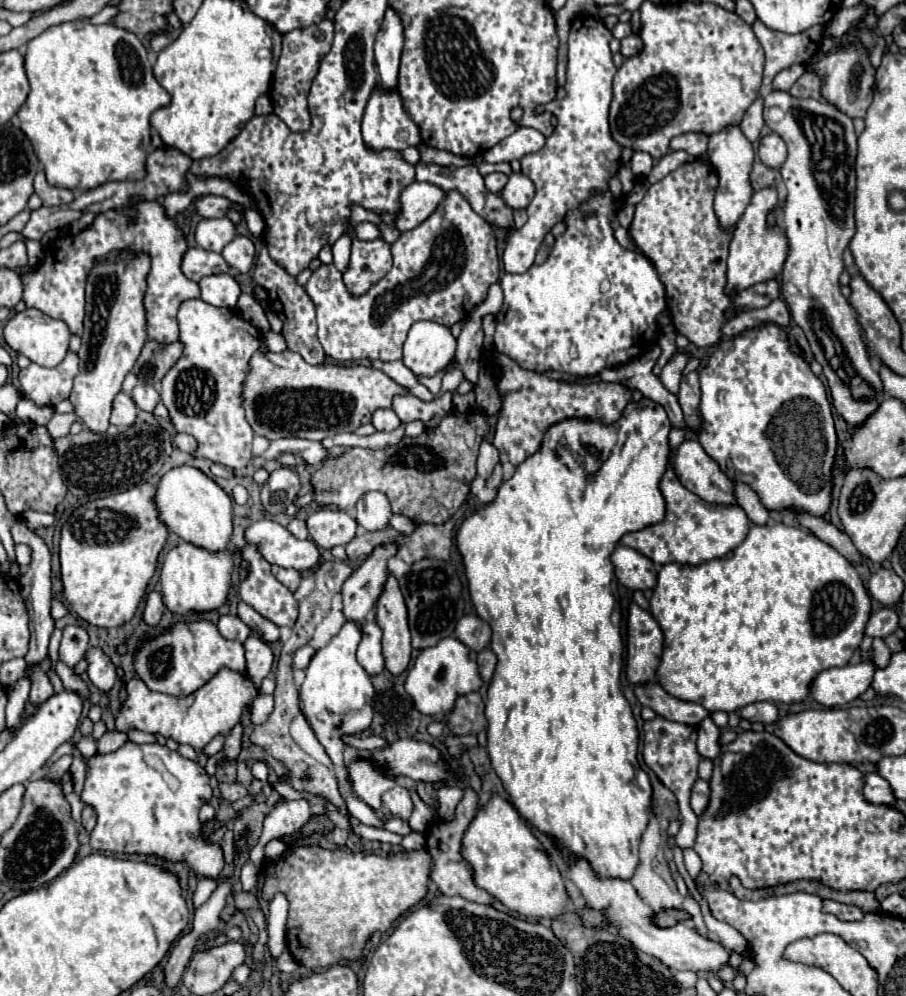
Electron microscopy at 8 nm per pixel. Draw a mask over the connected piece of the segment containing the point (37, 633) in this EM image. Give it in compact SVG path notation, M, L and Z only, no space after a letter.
M15 523L11 527L11 535L13 535L13 541L23 541L27 543L31 549L33 549L33 561L31 565L27 567L27 571L21 575L19 583L21 583L21 595L27 603L27 609L29 609L29 629L31 629L31 645L29 645L29 653L25 655L25 661L27 661L27 667L33 667L33 663L43 663L47 659L47 647L49 647L49 637L55 629L55 621L51 617L51 553L47 549L47 545L43 543L43 539L27 529L25 523Z

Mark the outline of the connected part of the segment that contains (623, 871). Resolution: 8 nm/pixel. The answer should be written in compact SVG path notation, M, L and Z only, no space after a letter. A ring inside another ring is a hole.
M643 397L639 403L629 399L625 411L617 425L599 425L599 421L583 421L581 419L563 419L549 427L543 437L541 447L529 459L525 459L513 473L511 479L505 479L497 491L497 497L491 503L485 503L473 515L469 515L459 531L457 531L457 549L461 553L465 575L469 579L469 595L473 607L481 619L491 625L493 639L491 649L497 655L497 669L493 681L489 685L485 717L487 717L487 751L491 757L491 765L495 773L501 777L511 803L521 813L521 817L533 823L539 831L549 835L567 851L589 859L591 867L599 877L621 877L631 879L635 867L639 863L639 841L649 823L651 813L651 783L647 773L639 767L637 761L637 723L633 719L631 707L625 701L619 689L621 663L623 663L623 637L621 637L621 605L617 595L617 577L613 575L611 553L617 547L621 535L629 531L641 531L641 527L651 527L653 523L661 523L661 515L665 515L665 499L661 499L661 475L669 463L669 431L671 421L663 409L663 405ZM599 471L599 481L591 481Z

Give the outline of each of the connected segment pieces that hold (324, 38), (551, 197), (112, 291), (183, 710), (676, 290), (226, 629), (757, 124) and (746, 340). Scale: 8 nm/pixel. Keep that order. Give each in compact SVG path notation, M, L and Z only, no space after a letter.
M323 19L317 25L295 29L283 35L283 51L277 61L269 95L273 101L273 113L281 117L291 131L307 131L311 127L311 119L307 111L307 93L319 69L321 57L331 49L331 41L333 41L333 21L327 21L327 19Z
M581 17L573 21L569 33L569 65L567 65L567 97L549 103L547 109L557 117L553 135L543 149L521 159L521 173L535 185L535 197L527 207L527 223L519 231L511 231L503 253L507 273L525 273L535 259L543 237L559 223L569 209L585 201L593 189L607 189L609 179L619 171L623 147L609 135L609 103L611 81L617 67L611 61L611 31L597 17Z
M111 253L107 261L101 265L95 265L87 279L87 305L85 305L85 333L81 337L81 349L79 349L79 377L75 379L73 391L71 391L71 405L75 407L75 415L81 419L83 427L89 429L95 435L105 435L109 429L109 415L111 415L111 403L115 395L121 391L121 383L127 373L131 373L141 347L145 345L145 307L143 307L143 293L145 293L145 277L149 273L149 257L139 255L133 257L131 253Z
M221 669L201 689L183 699L155 693L141 679L131 679L127 683L127 699L115 717L115 729L121 733L131 729L159 733L165 739L173 739L179 745L191 745L195 751L201 751L213 737L227 735L233 729L233 725L241 719L243 709L255 699L255 695L257 691L251 679L231 669Z
M707 159L683 163L647 189L629 227L635 245L655 265L667 289L667 309L673 327L697 347L709 347L721 341L721 327L727 321L727 311L741 313L761 309L781 293L775 279L733 295L725 293L725 259L729 257L729 239L733 239L735 225L721 227L713 211L717 183L717 171Z
M233 615L219 617L217 629L225 639L233 639L233 641L239 641L239 643L245 643L249 633L251 633L251 629L239 617L233 617Z
M761 95L757 97L757 101L747 109L747 113L745 113L745 117L743 117L743 121L741 121L741 131L745 133L745 137L751 141L751 143L755 143L757 139L759 139L759 135L761 135L761 129L763 129L763 115L761 115L761 111L763 111L763 99L761 99Z
M763 325L757 329L749 329L743 335L735 337L735 339L725 339L721 341L719 349L713 353L713 357L709 359L709 363L705 367L701 367L699 371L699 381L701 381L701 417L703 417L703 429L697 433L699 435L699 443L703 445L703 449L721 465L721 469L737 481L749 483L757 495L761 497L761 503L767 509L789 509L789 507L797 507L803 511L809 511L813 515L825 515L829 505L831 505L831 469L833 469L833 457L835 457L835 449L837 449L837 435L835 435L835 427L833 427L833 415L831 415L831 405L827 401L827 393L825 387L821 383L819 377L813 375L811 367L797 357L789 343L787 343L787 333L779 327L779 325Z

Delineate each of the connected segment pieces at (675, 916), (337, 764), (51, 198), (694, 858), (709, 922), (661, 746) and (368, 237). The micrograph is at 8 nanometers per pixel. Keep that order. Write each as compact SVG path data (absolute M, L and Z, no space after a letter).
M659 911L657 913L657 925L661 927L671 927L681 919L687 919L689 915L685 911Z
M345 621L345 625L341 627L341 631L327 643L327 647L319 649L309 667L307 667L307 677L299 689L301 693L301 701L305 707L305 715L317 735L317 739L321 741L321 745L325 747L327 755L333 761L333 767L337 771L337 781L339 781L339 789L347 801L347 809L349 813L359 819L363 825L369 827L383 827L391 833L399 833L399 835L409 835L413 829L409 827L407 819L385 819L383 815L377 815L377 811L373 811L367 803L363 803L361 799L357 799L351 791L351 785L347 781L347 769L343 763L343 741L341 735L355 735L361 733L365 729L369 729L371 719L373 719L373 685L371 685L371 677L367 675L367 671L357 663L355 659L355 651L357 645L361 641L361 627L353 621Z
M39 169L35 177L35 193L41 197L45 207L51 205L61 205L61 203L71 203L73 201L73 191L63 189L63 187L51 187L45 179L45 171Z
M685 849L683 855L685 855L685 867L687 867L689 875L695 879L699 875L699 871L701 871L701 859L693 849Z
M703 899L703 903L701 903L701 913L703 913L703 919L705 919L705 925L707 925L707 929L711 931L711 933L717 933L717 937L719 937L719 941L729 949L729 951L737 951L737 953L747 953L747 941L743 939L743 935L737 931L737 929L733 929L733 927L729 927L727 923L721 923L721 921L717 921L713 915L711 915L711 911L707 909L707 903L705 903L705 899Z
M655 717L651 721L645 721L645 725L643 725L643 761L661 779L661 783L667 785L675 793L675 797L679 801L683 825L675 837L675 843L681 849L693 847L695 831L697 831L697 815L693 813L693 809L689 805L691 789L697 781L697 765L701 761L701 757L695 749L695 741L697 741L697 731L695 731L695 727L689 727L689 725L667 721L663 717Z
M359 223L357 229L355 229L355 234L358 239L363 241L371 241L377 239L377 237L381 237L380 230L373 223Z

